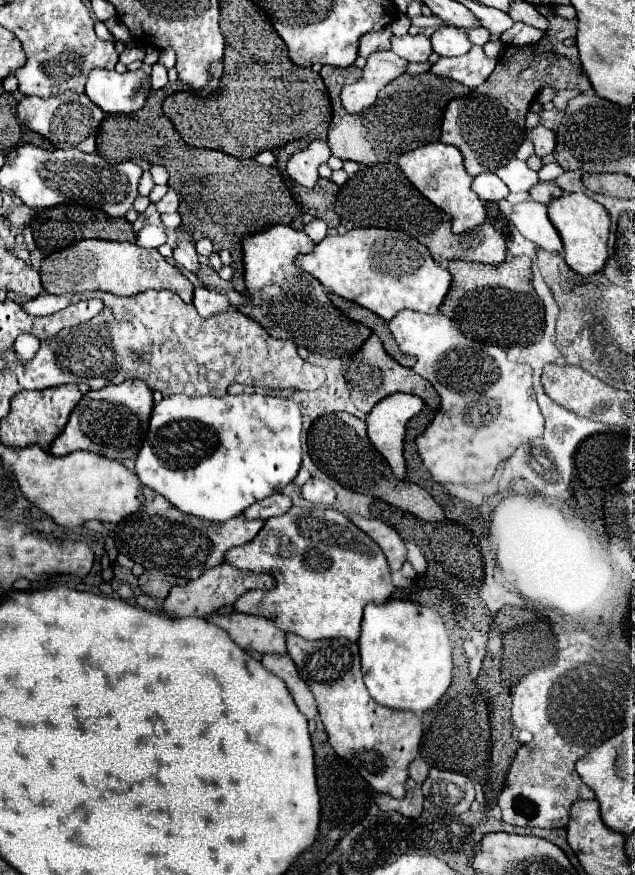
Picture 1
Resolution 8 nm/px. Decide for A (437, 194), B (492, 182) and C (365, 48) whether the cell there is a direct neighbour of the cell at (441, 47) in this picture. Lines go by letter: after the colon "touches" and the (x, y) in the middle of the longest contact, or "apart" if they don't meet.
A: apart
B: apart
C: apart

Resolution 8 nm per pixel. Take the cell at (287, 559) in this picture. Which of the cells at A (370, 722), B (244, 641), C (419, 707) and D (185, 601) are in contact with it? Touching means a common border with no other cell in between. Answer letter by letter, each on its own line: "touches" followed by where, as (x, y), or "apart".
A: touches (321, 639)
B: touches (263, 616)
C: touches (363, 612)
D: touches (254, 572)

